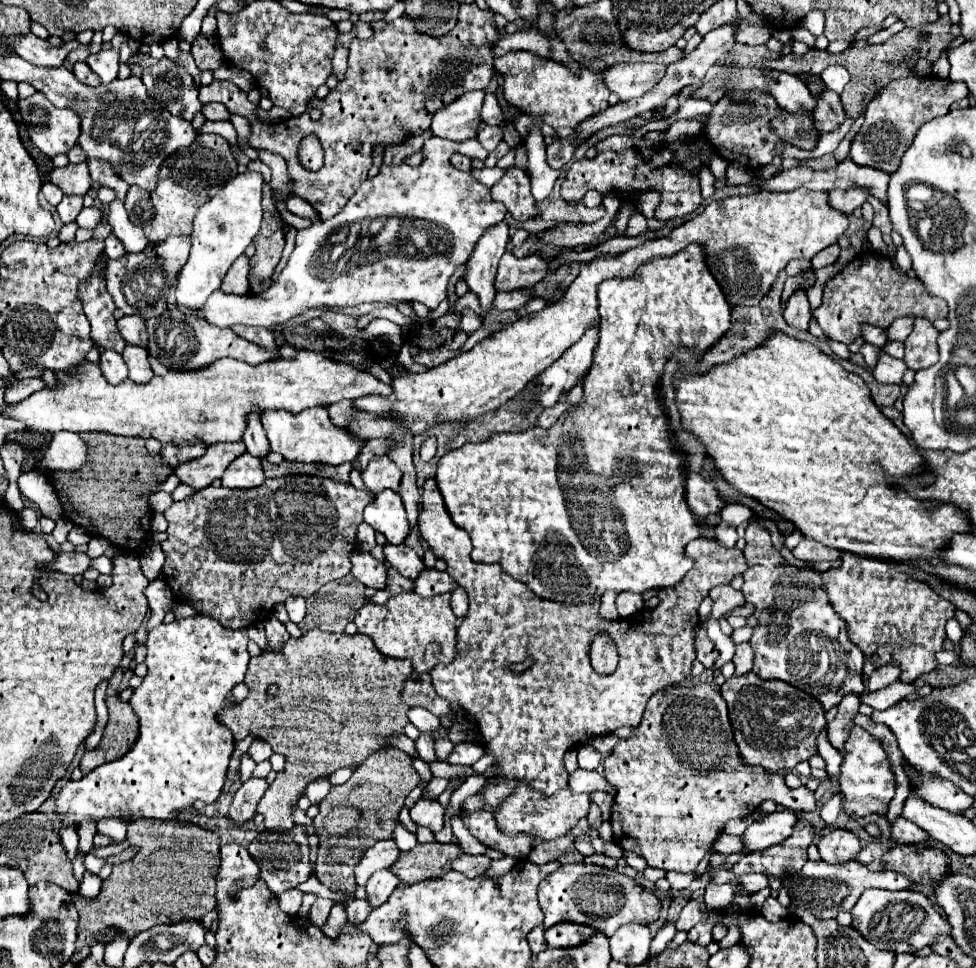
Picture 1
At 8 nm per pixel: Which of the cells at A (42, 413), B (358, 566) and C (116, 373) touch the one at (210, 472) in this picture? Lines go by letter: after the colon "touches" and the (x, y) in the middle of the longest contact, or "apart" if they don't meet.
A: touches (223, 442)
B: apart
C: apart

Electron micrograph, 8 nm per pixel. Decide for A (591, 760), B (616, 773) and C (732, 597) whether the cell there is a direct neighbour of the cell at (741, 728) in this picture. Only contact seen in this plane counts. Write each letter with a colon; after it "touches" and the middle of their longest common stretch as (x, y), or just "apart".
A: apart
B: touches (735, 741)
C: apart

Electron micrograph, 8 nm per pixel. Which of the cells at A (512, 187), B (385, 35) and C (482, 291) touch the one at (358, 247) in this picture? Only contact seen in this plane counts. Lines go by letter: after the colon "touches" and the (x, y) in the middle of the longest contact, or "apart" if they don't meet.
A: touches (497, 201)
B: touches (346, 203)
C: touches (480, 237)

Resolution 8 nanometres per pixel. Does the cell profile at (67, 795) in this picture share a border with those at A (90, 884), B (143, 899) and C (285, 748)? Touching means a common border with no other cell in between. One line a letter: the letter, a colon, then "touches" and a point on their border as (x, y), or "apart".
A: apart
B: touches (152, 819)
C: touches (223, 724)

